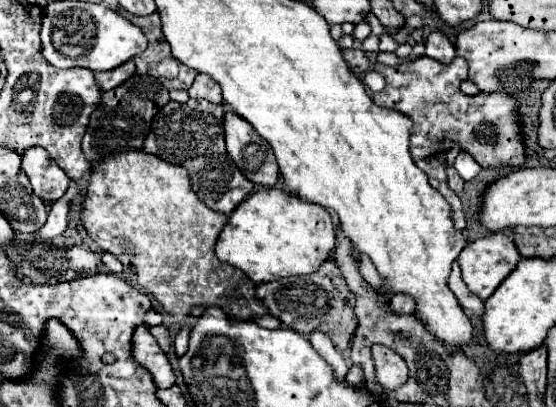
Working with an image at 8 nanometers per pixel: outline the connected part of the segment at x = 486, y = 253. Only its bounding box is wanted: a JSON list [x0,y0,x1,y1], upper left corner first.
[459,233,521,299]

